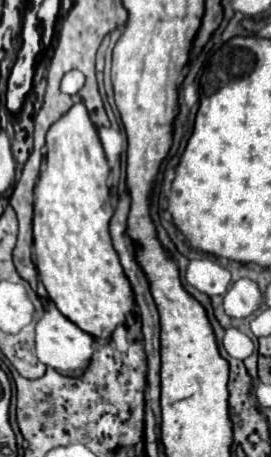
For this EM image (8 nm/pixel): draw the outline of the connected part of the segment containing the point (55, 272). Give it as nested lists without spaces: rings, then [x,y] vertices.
[[[75,104],[59,122],[47,132],[45,168],[35,186],[35,214],[33,214],[33,254],[39,278],[55,302],[59,312],[79,326],[95,340],[109,340],[117,326],[125,324],[135,314],[135,298],[131,284],[119,264],[119,256],[111,244],[109,220],[113,216],[109,186],[109,166],[95,124],[89,120],[87,108]]]

